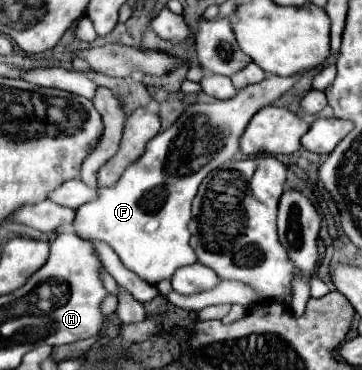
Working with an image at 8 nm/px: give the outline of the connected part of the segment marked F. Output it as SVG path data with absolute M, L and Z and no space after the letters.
M271 76L237 90L233 98L187 106L167 130L151 138L145 154L123 172L115 186L99 188L99 198L77 210L73 222L77 236L109 244L125 268L151 286L169 280L175 270L195 264L187 222L191 220L191 202L199 184L211 170L237 154L239 138L253 114L281 98L297 78Z

